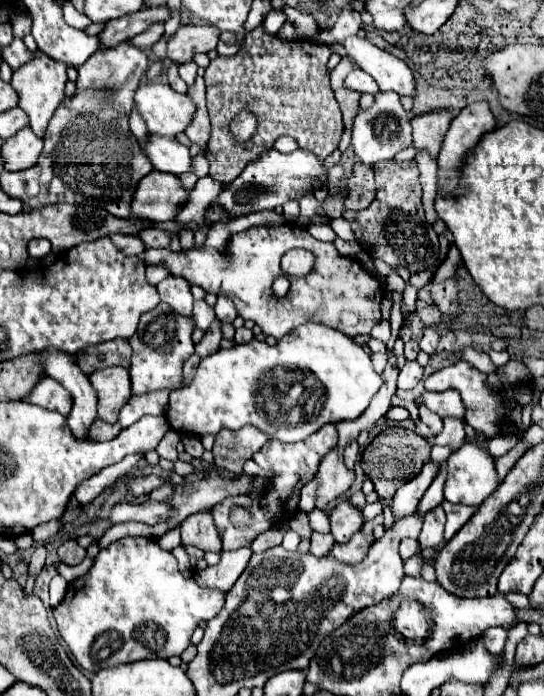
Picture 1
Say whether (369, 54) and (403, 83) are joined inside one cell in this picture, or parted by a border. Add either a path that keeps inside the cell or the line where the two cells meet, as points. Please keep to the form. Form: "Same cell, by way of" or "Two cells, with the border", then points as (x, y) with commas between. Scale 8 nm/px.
Same cell, by way of (390, 67)

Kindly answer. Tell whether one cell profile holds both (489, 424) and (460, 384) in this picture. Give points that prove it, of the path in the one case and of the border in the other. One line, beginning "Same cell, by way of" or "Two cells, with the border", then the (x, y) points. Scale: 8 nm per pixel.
Same cell, by way of (480, 406)

